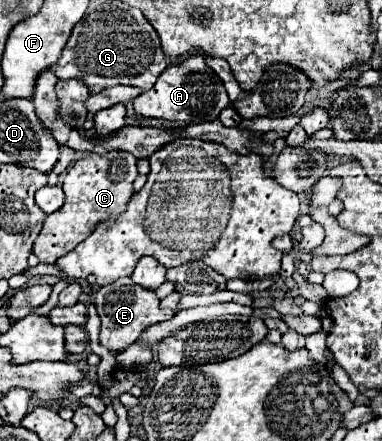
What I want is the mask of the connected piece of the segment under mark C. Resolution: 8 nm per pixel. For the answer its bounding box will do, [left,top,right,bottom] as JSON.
[32,151,138,263]

